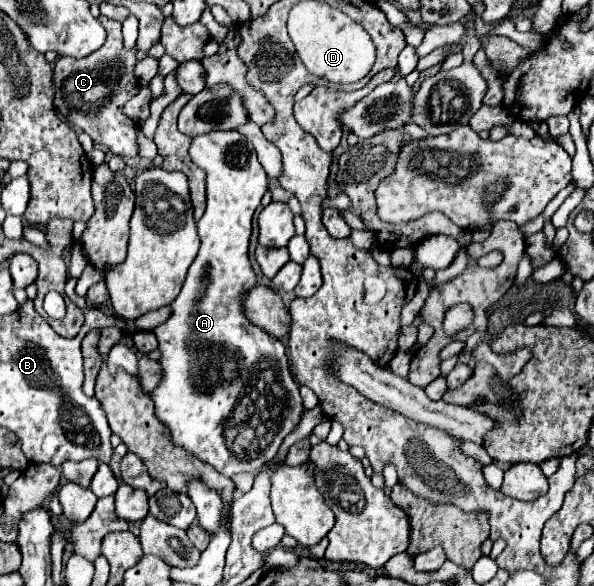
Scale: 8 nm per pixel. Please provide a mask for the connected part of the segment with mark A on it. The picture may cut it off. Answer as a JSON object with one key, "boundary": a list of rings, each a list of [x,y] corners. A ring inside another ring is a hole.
{"boundary":[[[220,130],[196,136],[190,146],[190,158],[208,174],[208,206],[198,220],[202,246],[188,270],[182,292],[170,304],[170,320],[154,328],[160,342],[158,350],[162,352],[160,364],[164,364],[164,378],[152,392],[152,400],[156,404],[156,416],[170,428],[174,444],[196,454],[230,478],[238,472],[254,474],[256,468],[272,460],[282,440],[300,424],[304,406],[298,384],[290,372],[284,344],[260,326],[254,326],[242,310],[248,290],[256,286],[256,274],[248,260],[248,242],[252,234],[252,216],[268,190],[268,176],[256,152],[248,148],[244,136],[238,132]],[[212,344],[218,344],[220,350],[216,348],[214,352],[214,348],[210,348]],[[226,356],[236,358],[232,378],[208,382],[204,372],[222,370]],[[262,360],[276,360],[276,377],[286,390],[282,430],[226,430],[238,398],[246,394],[246,386],[256,376],[258,362]]]}

